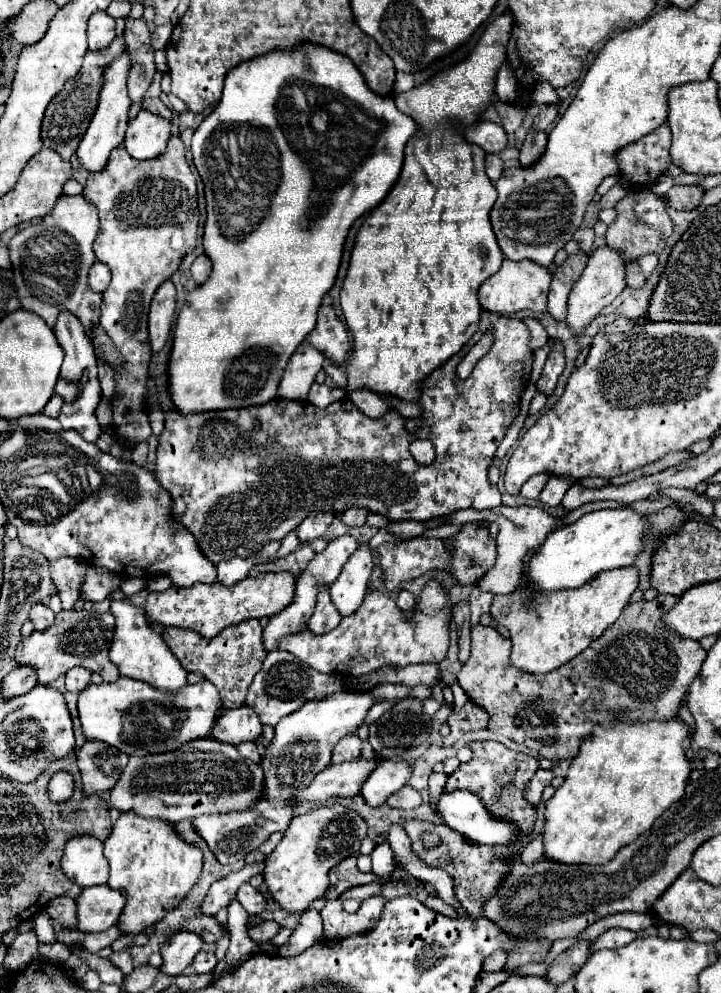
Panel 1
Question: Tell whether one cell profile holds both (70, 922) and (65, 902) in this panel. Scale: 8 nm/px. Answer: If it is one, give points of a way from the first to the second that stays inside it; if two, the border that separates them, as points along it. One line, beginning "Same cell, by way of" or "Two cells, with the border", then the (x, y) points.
Same cell, by way of (68, 912)

